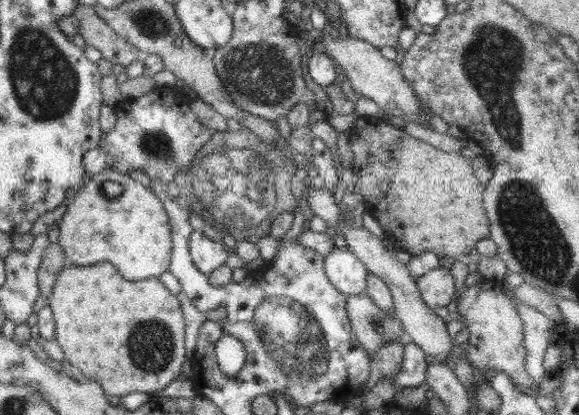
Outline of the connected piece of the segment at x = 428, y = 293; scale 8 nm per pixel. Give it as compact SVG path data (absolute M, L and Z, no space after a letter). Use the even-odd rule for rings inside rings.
M439 267L426 272L415 280L423 302L429 308L439 308L439 306L452 307L452 300L455 295L455 285L450 269Z

